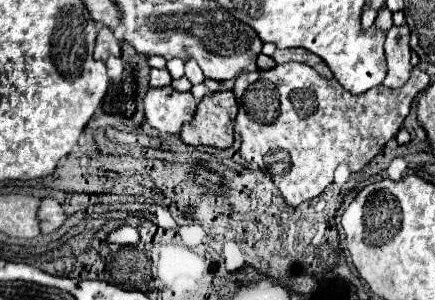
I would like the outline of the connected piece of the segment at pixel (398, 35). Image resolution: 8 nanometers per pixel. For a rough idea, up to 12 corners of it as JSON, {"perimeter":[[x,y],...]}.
{"perimeter":[[409,28],[387,32],[389,72],[383,86],[401,88],[409,80]]}

